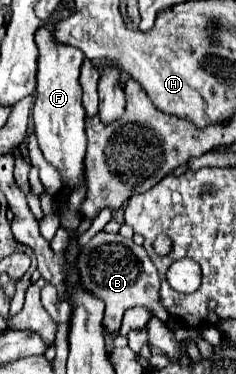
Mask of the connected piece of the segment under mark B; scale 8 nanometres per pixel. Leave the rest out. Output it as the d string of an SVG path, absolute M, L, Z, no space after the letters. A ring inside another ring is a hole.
M106 231L96 233L78 253L78 281L86 285L88 293L94 293L94 297L104 301L104 329L108 333L118 333L122 315L130 307L144 305L154 311L154 315L160 321L168 321L166 309L158 301L158 289L160 279L156 277L154 263L146 255L144 247L136 245L132 239L126 241L122 235L112 235Z

